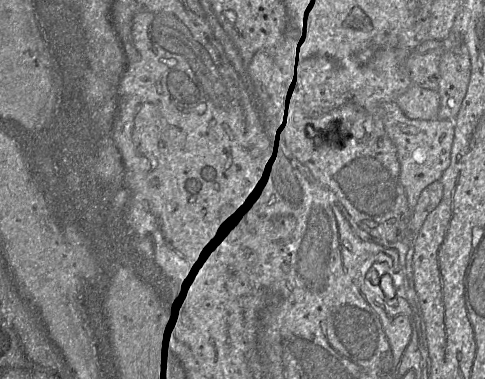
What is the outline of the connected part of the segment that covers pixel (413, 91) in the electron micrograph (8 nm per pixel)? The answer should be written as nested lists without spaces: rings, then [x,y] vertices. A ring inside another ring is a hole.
[[[411,84],[397,97],[395,103],[409,119],[437,119],[439,111],[439,96],[436,91]]]

